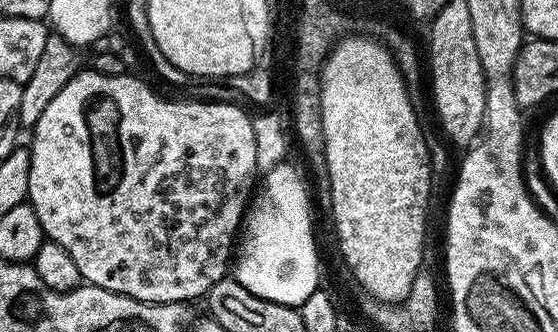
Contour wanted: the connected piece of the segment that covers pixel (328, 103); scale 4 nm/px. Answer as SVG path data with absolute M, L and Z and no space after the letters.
M344 36L336 42L328 53L319 71L319 83L321 94L322 132L325 134L326 164L330 168L330 180L332 181L332 209L330 217L336 221L336 238L340 241L340 254L348 265L350 273L356 277L358 285L364 289L363 293L370 298L379 301L399 303L403 302L416 285L420 273L420 261L424 258L424 225L428 222L428 193L432 190L432 173L434 167L431 156L428 155L426 140L424 139L425 127L420 127L416 119L416 110L412 107L413 95L404 83L403 76L392 58L391 52L384 43L371 36L354 38L358 36Z

